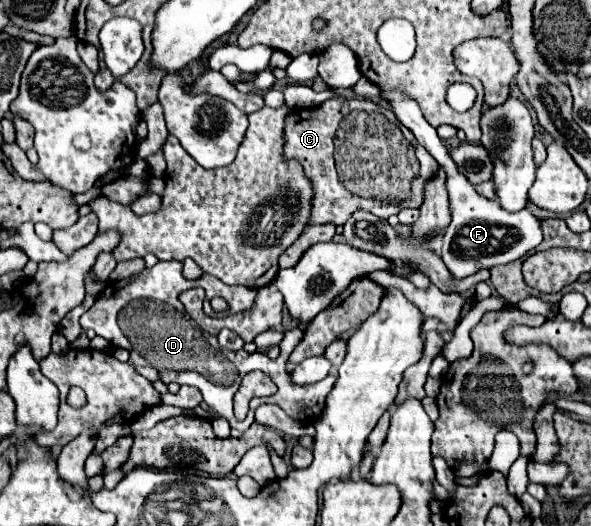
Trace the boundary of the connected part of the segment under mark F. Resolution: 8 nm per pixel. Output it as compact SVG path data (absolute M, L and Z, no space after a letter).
M389 92L389 96L381 96L381 98L393 106L397 120L401 120L401 124L405 124L415 134L417 142L423 148L427 148L427 152L431 152L431 156L437 160L437 164L447 174L445 186L449 192L451 224L447 226L445 236L443 236L441 258L455 280L467 278L481 268L493 268L493 266L501 266L501 264L519 260L521 256L525 256L529 250L533 250L543 240L539 220L529 210L523 208L519 212L507 212L499 206L497 200L489 200L475 192L475 186L459 172L459 168L453 162L443 140L437 136L437 130L423 118L415 100L409 100L401 92Z

